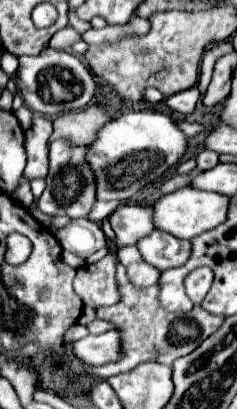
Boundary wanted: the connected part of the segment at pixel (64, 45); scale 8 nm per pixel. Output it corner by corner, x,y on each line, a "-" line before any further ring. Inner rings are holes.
64,27
54,33
54,37
50,39
48,45
56,47
56,49
70,49
74,43
78,43
78,39
82,39
80,33
76,33
72,27

